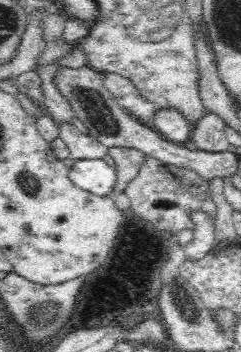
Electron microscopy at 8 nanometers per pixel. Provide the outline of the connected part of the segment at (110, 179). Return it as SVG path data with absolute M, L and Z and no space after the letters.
M76 158L67 169L69 180L79 188L99 196L113 195L115 168L102 158Z

